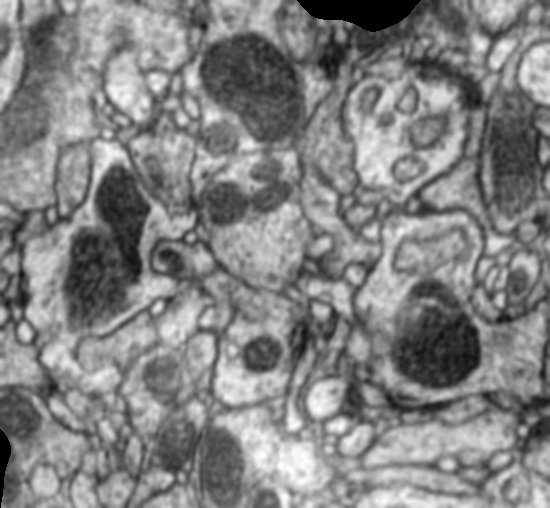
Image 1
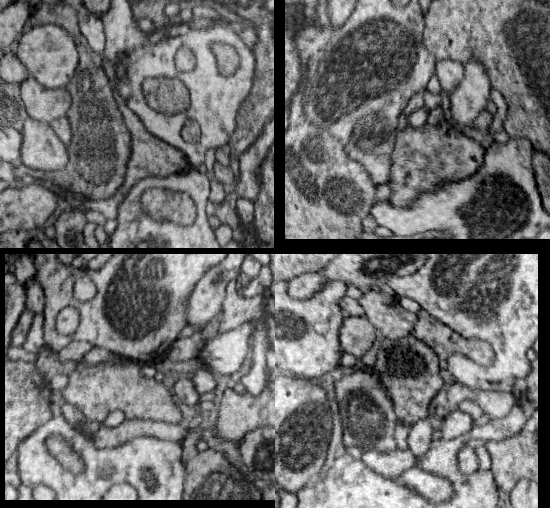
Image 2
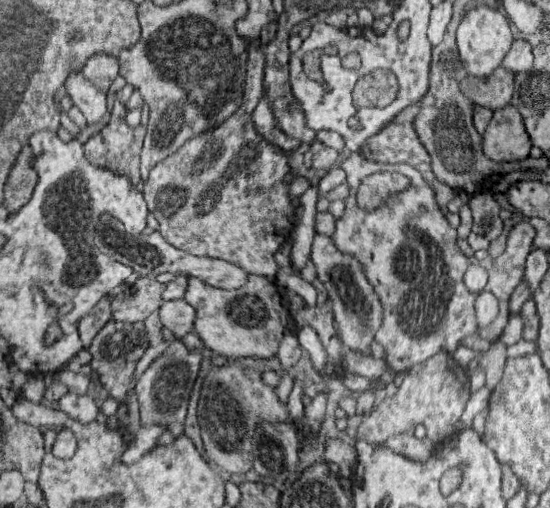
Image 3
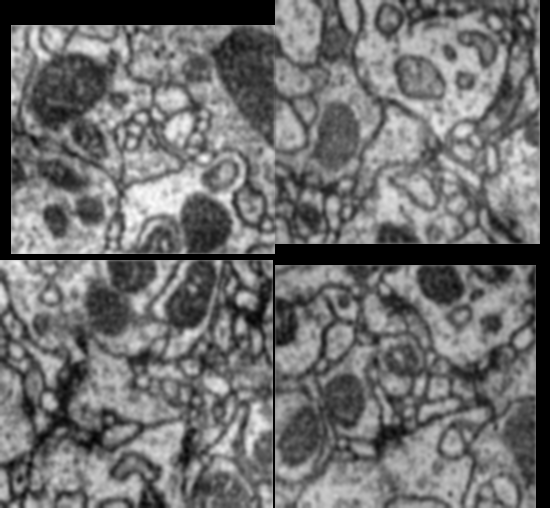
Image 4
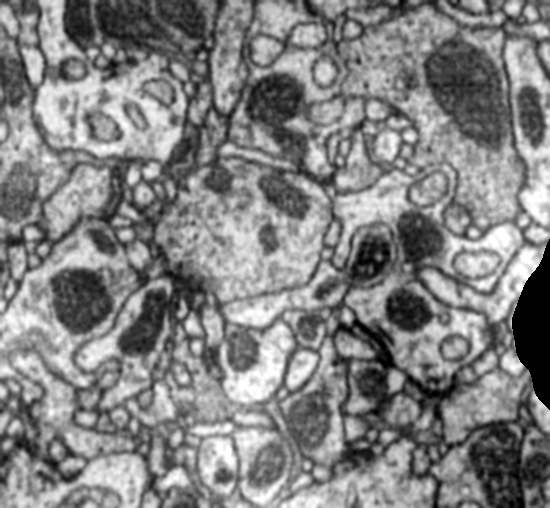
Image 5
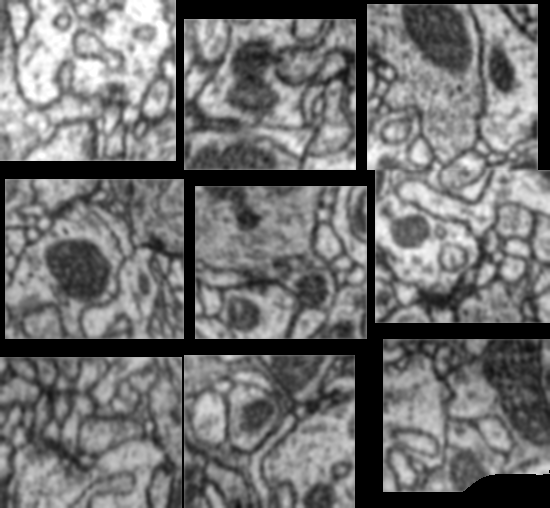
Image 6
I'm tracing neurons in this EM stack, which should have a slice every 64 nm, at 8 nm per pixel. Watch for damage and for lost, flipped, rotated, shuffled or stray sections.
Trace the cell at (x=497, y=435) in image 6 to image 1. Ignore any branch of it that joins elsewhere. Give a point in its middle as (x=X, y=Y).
(x=44, y=480)

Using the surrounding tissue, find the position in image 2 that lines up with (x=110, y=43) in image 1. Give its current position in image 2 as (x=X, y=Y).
(x=480, y=32)

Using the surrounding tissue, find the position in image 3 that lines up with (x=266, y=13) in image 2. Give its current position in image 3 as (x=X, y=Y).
(x=286, y=13)

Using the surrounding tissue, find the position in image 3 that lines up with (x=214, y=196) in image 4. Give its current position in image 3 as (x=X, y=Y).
(x=56, y=181)

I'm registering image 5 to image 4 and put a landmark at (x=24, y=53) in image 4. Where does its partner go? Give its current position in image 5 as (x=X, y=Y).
(x=234, y=65)

